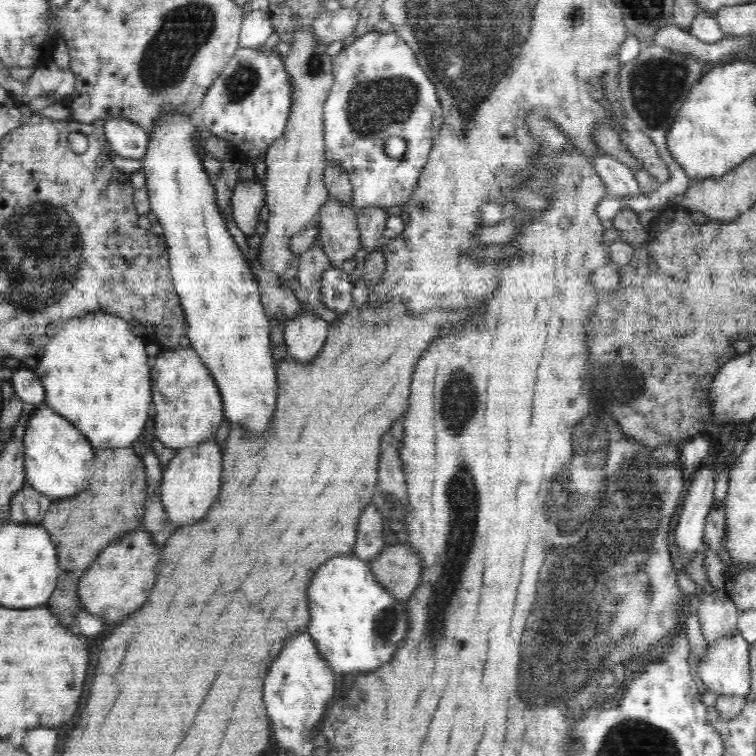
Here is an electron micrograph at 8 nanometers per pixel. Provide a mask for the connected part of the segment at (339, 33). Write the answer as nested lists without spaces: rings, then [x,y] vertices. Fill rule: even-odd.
[[[356,10],[327,11],[316,22],[313,31],[316,35],[322,35],[328,42],[343,40],[346,36],[353,34],[358,20]]]

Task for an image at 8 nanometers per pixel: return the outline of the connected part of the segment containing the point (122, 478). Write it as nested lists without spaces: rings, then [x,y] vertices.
[[[132,447],[96,449],[89,485],[68,500],[54,500],[41,522],[58,550],[60,572],[87,570],[112,540],[143,524],[147,476],[144,461]]]

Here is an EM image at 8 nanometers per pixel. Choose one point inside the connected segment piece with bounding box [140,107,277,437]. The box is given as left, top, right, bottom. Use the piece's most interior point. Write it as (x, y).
(227, 326)

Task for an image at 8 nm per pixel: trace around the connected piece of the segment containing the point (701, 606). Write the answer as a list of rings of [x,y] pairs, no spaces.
[[[722,587],[714,593],[695,598],[697,602],[697,615],[706,642],[716,642],[716,638],[732,636],[738,629],[737,618],[741,611],[736,608],[732,599],[727,595],[727,590]]]

